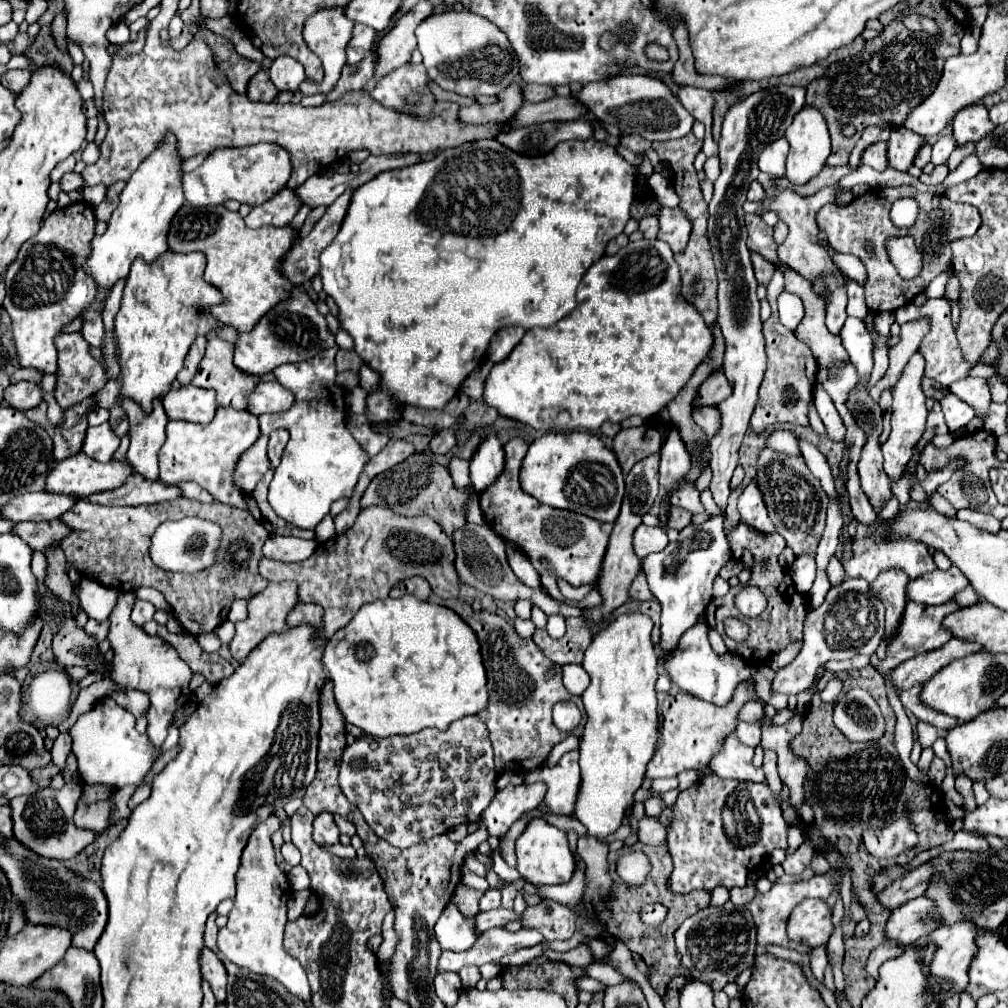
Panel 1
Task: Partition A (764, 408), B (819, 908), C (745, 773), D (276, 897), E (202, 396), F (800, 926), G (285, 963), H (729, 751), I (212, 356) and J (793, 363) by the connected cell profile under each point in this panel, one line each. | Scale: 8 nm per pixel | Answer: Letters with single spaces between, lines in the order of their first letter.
A J
B F
C H
D G
E
I

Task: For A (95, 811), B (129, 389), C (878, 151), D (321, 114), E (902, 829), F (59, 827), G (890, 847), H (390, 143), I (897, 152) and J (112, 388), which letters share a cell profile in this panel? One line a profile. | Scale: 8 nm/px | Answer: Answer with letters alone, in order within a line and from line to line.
A
B
C
D H
E G
F
I
J

